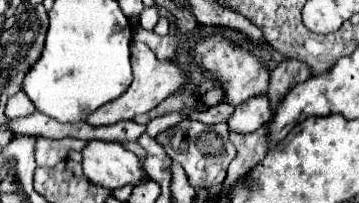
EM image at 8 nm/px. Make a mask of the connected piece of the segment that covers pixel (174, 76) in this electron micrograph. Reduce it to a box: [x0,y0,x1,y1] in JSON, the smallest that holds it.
[87,43,187,125]

